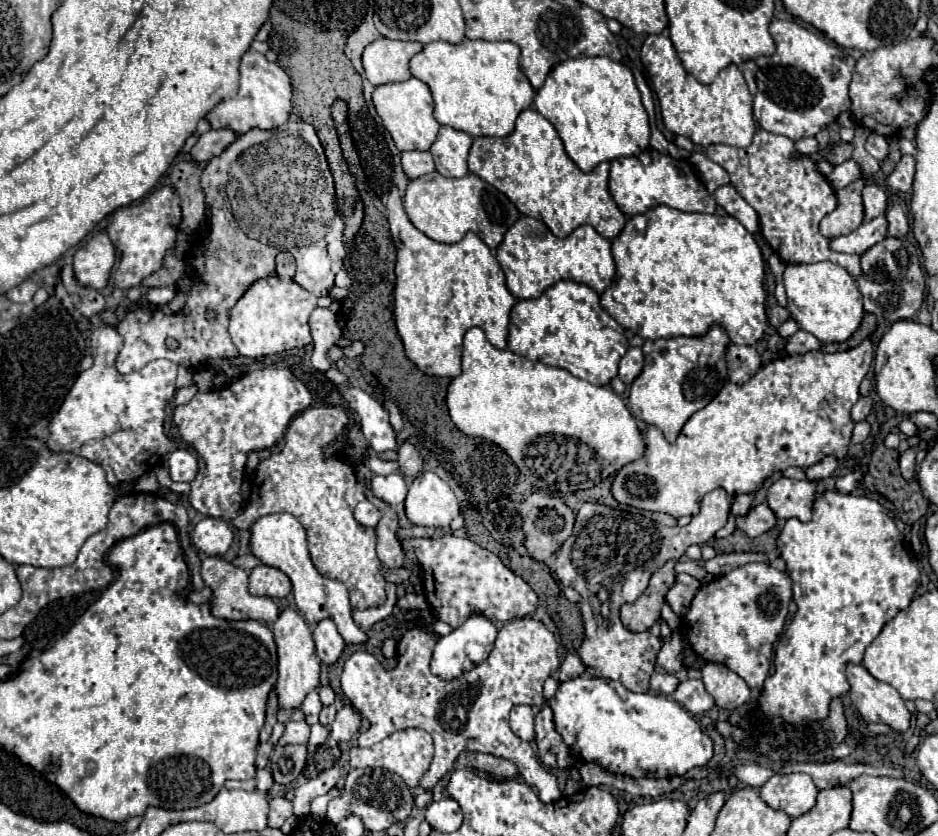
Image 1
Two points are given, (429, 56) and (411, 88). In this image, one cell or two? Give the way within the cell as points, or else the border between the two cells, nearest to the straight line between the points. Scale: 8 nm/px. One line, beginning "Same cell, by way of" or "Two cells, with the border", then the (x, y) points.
Two cells, with the border (411, 76), (420, 79), (430, 88), (434, 104), (433, 114), (441, 126)

